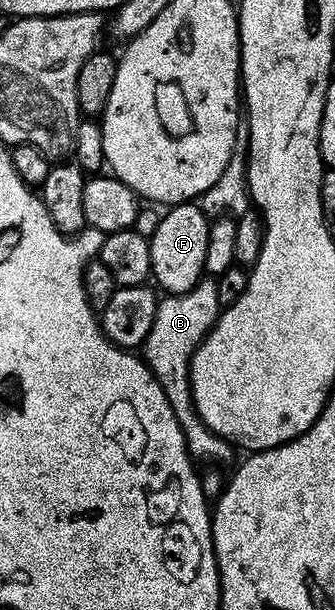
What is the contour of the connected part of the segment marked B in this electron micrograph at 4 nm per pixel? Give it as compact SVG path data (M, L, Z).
M209 275L202 276L191 291L165 295L158 300L155 323L151 323L151 331L147 331L143 346L145 366L156 375L159 387L163 387L163 395L167 395L167 403L171 403L171 411L175 411L175 419L183 431L190 457L194 462L201 464L202 461L205 467L216 466L216 461L229 461L235 452L234 446L218 433L211 432L207 423L203 423L199 411L195 411L189 378L191 359L201 341L212 331L222 308L216 280Z

